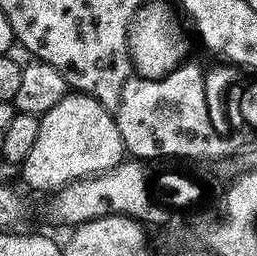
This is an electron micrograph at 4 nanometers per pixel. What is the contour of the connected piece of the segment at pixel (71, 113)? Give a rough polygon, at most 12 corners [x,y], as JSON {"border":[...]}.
{"border":[[86,93],[40,119],[19,169],[59,190],[126,156],[115,119]]}

